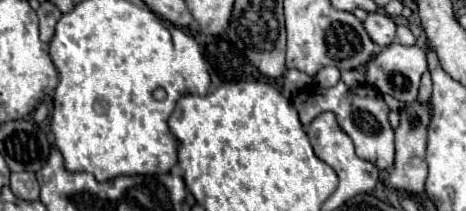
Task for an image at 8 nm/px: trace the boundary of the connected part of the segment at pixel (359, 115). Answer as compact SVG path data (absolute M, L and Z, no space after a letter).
M339 82L333 88L319 88L319 86L313 84L305 90L301 90L293 98L293 104L295 104L295 108L299 112L299 118L301 118L301 124L305 128L321 112L325 112L325 110L335 112L339 126L355 142L355 152L357 152L359 158L369 160L377 168L385 168L385 170L389 170L393 166L393 130L391 130L389 120L387 120L389 108L373 86L365 84L365 86L359 86L359 88L349 88L345 82Z

